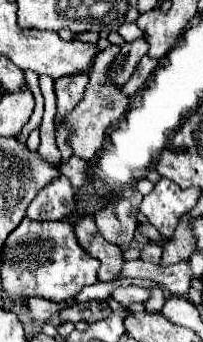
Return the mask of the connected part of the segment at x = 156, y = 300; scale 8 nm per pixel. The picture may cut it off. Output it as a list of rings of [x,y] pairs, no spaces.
[[[150,287],[148,291],[150,291],[150,297],[148,297],[148,303],[144,303],[144,307],[148,311],[152,311],[152,313],[158,313],[162,309],[162,305],[164,305],[164,293],[158,287]]]

